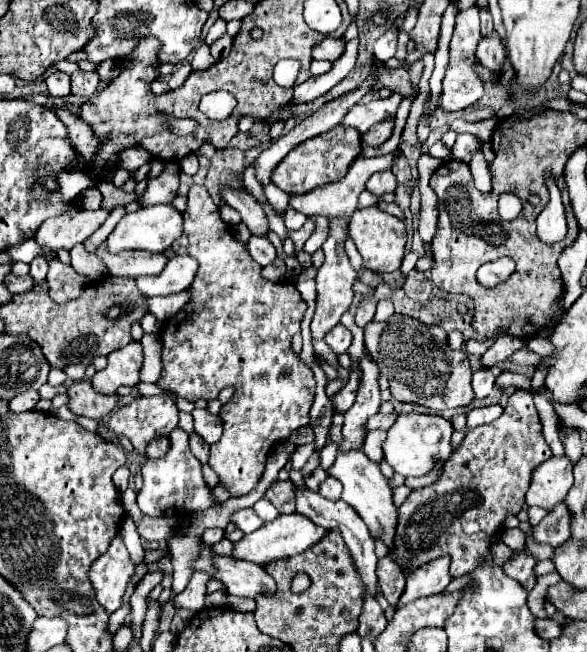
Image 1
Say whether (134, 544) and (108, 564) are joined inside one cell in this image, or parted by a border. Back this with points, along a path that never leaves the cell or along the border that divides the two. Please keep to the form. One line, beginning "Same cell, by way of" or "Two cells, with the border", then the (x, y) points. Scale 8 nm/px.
Two cells, with the border (119, 535), (122, 536), (130, 558), (136, 563), (136, 573), (124, 594), (124, 602)

